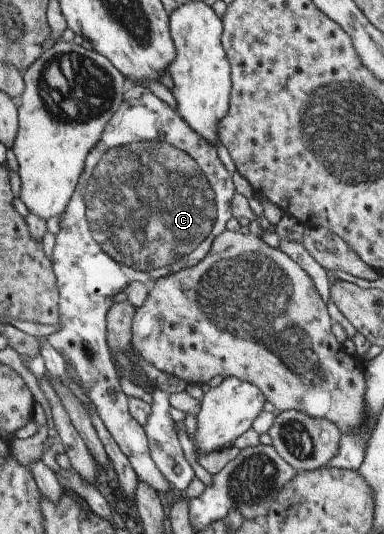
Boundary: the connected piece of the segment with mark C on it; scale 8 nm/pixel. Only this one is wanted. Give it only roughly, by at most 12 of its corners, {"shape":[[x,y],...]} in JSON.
{"shape":[[150,89],[88,153],[51,263],[47,340],[140,482],[112,297],[196,266],[233,176]]}

